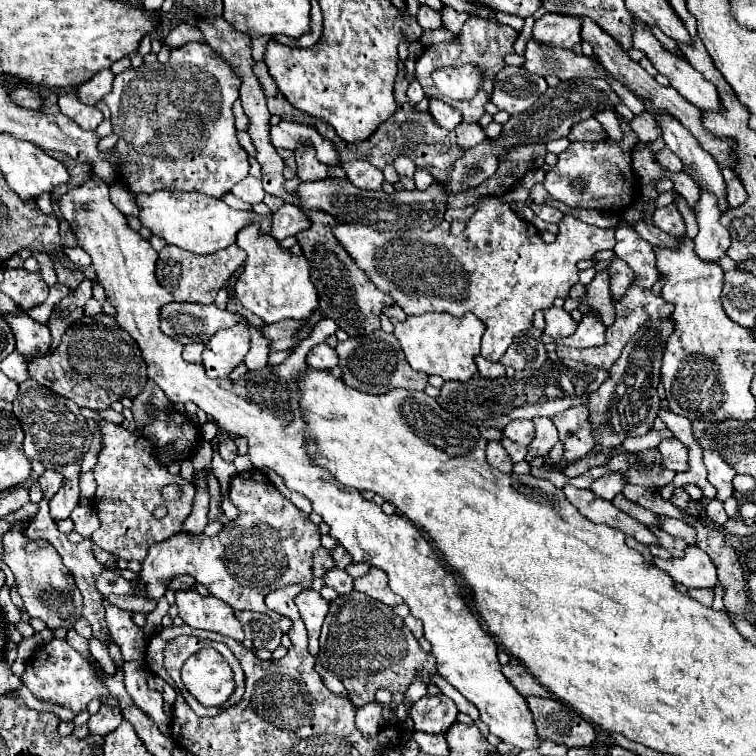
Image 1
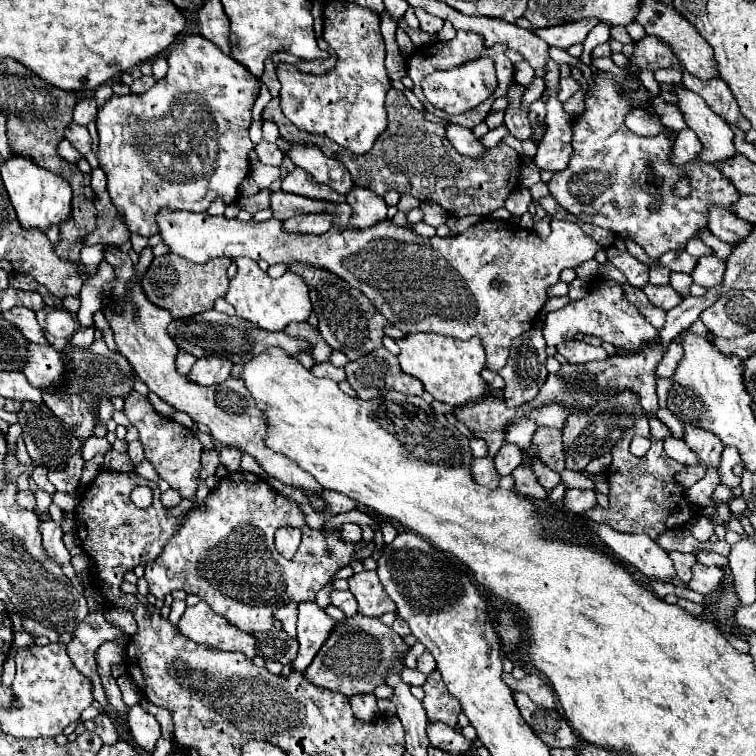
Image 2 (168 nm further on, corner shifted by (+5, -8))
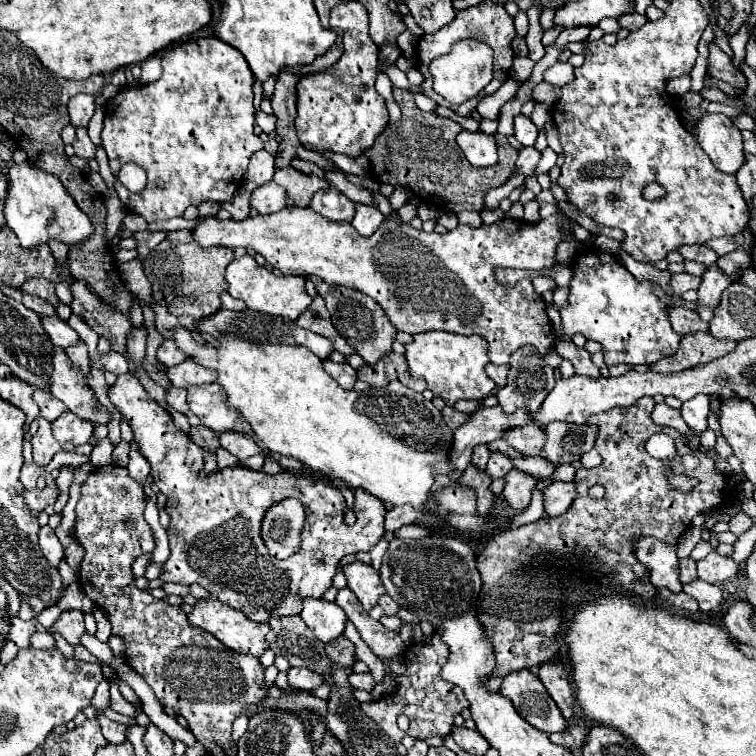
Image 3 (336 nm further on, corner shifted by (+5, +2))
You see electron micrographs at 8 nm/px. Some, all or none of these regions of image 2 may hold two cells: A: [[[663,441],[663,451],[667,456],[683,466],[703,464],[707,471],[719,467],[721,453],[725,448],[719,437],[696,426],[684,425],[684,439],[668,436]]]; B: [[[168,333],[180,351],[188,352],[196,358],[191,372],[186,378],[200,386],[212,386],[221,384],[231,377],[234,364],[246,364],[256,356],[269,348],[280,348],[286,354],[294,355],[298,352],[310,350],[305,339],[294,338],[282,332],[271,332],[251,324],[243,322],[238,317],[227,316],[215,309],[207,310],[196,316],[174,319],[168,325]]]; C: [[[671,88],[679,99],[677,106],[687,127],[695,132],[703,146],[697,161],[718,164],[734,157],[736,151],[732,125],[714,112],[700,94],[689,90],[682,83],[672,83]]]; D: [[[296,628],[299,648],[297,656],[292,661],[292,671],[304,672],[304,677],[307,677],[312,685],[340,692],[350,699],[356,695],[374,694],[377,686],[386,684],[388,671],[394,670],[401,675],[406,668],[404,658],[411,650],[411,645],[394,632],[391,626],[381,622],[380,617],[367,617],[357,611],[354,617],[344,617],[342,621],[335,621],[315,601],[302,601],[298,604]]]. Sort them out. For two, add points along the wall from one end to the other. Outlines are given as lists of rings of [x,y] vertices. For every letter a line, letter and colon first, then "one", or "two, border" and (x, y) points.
A: two, border (684, 439), (685, 444), (696, 455), (699, 463)
B: two, border (196, 359), (208, 353), (214, 353), (221, 357), (226, 357), (233, 364)
C: one
D: two, border (336, 621), (320, 646), (304, 671)

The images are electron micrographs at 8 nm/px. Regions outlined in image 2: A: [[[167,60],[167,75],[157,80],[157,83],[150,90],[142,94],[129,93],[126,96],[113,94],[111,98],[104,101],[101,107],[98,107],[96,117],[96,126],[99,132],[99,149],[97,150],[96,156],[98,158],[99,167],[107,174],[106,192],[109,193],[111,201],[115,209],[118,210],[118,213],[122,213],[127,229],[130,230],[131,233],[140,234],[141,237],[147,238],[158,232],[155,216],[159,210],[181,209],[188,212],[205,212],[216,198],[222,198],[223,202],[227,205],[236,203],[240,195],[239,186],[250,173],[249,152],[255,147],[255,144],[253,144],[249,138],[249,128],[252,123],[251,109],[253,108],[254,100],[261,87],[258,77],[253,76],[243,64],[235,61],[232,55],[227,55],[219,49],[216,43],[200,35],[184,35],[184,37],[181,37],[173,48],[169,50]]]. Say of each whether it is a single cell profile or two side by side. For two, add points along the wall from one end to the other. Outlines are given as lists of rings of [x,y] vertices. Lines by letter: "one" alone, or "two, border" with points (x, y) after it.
A: one

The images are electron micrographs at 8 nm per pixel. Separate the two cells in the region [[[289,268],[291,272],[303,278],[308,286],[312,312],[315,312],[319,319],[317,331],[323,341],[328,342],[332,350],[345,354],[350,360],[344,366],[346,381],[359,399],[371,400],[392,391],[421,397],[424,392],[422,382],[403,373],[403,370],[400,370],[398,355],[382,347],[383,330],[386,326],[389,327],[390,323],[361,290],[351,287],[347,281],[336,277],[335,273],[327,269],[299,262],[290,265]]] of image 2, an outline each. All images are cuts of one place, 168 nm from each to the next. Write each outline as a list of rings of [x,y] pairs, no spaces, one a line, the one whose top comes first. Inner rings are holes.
[[[299,262],[290,265],[289,268],[307,284],[312,312],[315,312],[319,319],[317,331],[323,341],[329,343],[332,350],[345,354],[350,361],[355,361],[364,354],[372,353],[372,350],[382,347],[383,330],[386,326],[389,327],[390,323],[361,290],[351,287],[347,281],[336,277],[335,273],[327,269]]]
[[[385,347],[372,350],[344,366],[346,381],[361,400],[381,397],[387,392],[401,392],[404,395],[420,396],[424,386],[419,379],[400,370],[398,355]]]

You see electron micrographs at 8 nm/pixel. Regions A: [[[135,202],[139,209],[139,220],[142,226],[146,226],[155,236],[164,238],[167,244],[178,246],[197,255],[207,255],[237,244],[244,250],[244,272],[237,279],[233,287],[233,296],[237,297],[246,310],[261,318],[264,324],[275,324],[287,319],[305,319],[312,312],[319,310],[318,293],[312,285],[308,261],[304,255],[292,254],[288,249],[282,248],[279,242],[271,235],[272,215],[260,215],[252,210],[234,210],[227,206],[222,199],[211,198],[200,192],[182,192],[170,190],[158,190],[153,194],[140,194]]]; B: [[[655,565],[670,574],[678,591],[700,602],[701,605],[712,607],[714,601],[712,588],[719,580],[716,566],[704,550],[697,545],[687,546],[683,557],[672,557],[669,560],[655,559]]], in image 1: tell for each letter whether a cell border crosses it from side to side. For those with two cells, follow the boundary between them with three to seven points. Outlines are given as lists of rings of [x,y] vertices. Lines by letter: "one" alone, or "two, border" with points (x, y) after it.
A: two, border (270, 235), (260, 234), (259, 226), (254, 221), (245, 226), (236, 235), (235, 243)
B: two, border (675, 583), (682, 583), (687, 587), (709, 587), (711, 589)

